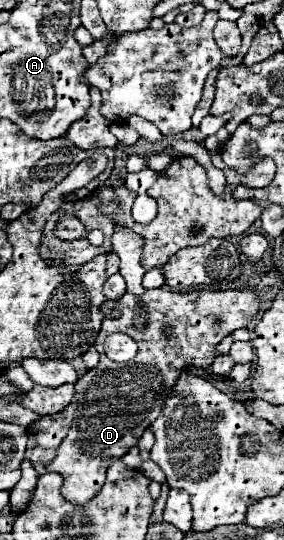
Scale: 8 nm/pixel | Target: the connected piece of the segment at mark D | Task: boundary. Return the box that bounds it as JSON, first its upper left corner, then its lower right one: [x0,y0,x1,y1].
[26,289,260,505]

